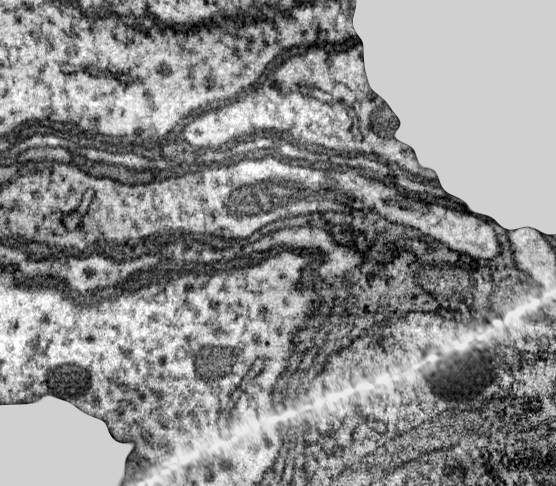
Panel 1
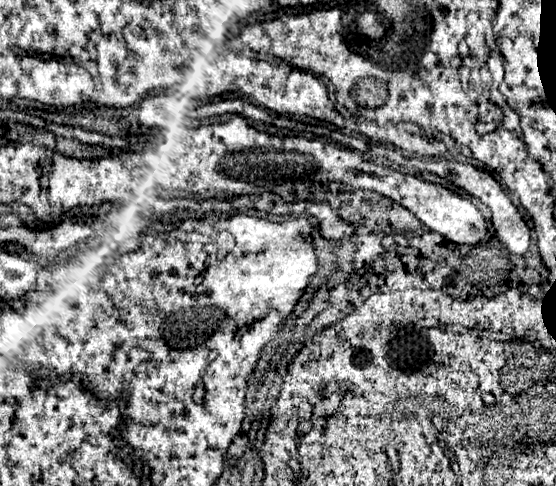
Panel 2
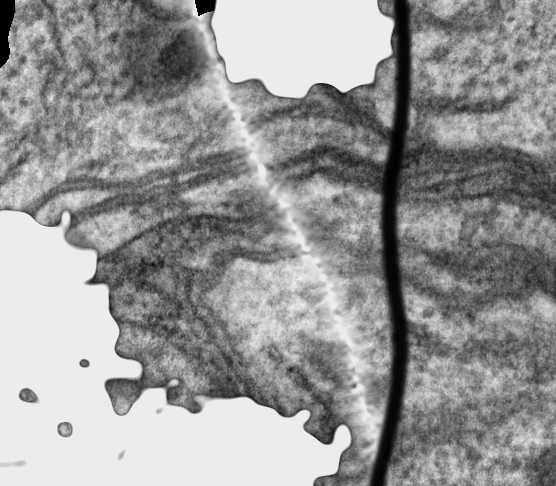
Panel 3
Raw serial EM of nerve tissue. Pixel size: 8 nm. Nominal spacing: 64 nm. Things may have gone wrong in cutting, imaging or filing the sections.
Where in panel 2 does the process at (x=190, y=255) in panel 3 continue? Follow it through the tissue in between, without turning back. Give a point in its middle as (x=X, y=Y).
(x=332, y=228)

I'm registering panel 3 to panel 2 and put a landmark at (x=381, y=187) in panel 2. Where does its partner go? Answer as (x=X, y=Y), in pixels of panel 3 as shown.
(x=159, y=219)

